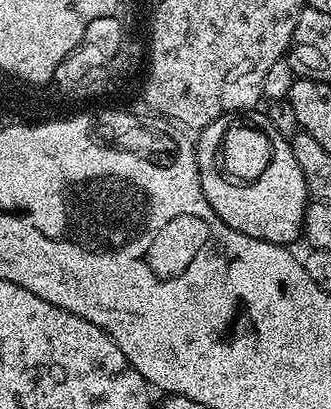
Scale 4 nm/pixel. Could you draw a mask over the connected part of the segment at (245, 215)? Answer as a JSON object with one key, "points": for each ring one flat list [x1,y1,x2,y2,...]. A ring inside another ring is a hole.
{"points":[[243,111,226,113,218,121,201,130,196,137,196,152,198,155,198,174,200,187,204,191,204,199,216,211,216,215,228,227,240,231,249,237,267,241,283,247,293,246,294,240,302,237,302,221,306,218,308,192,300,165,293,155,291,142,279,131,273,129,272,123,262,111],[254,133,266,133,270,142,266,145,264,161,266,166,254,177,254,156,258,153,258,141]]}

